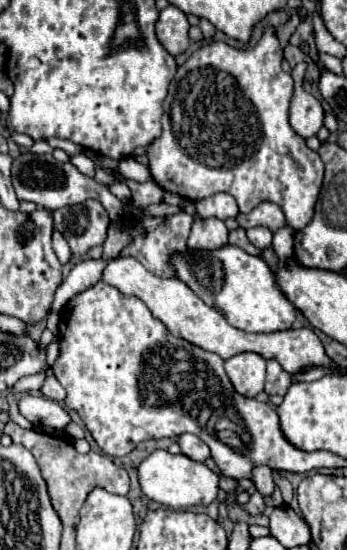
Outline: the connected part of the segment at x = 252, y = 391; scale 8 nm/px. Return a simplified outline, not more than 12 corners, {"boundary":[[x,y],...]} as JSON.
{"boundary":[[245,352],[225,360],[241,396],[255,398],[265,384],[265,360]]}

